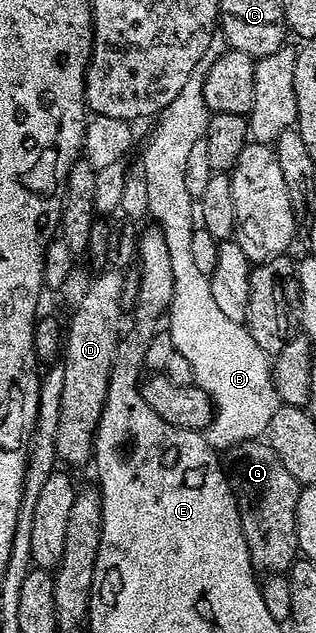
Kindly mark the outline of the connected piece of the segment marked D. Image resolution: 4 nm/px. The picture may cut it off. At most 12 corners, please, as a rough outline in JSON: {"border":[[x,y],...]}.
{"border":[[98,273],[63,338],[58,459],[81,466],[115,364],[125,277]]}

